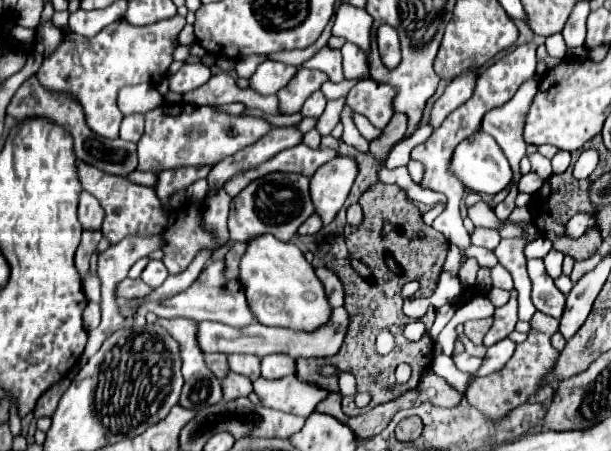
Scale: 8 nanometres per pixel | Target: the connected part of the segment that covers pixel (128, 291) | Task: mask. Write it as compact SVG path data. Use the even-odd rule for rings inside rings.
M125 278L123 282L119 282L115 296L117 296L117 298L139 298L139 296L151 292L151 290L153 290L153 288L149 288L147 284L143 284L139 278L137 278L137 280Z

